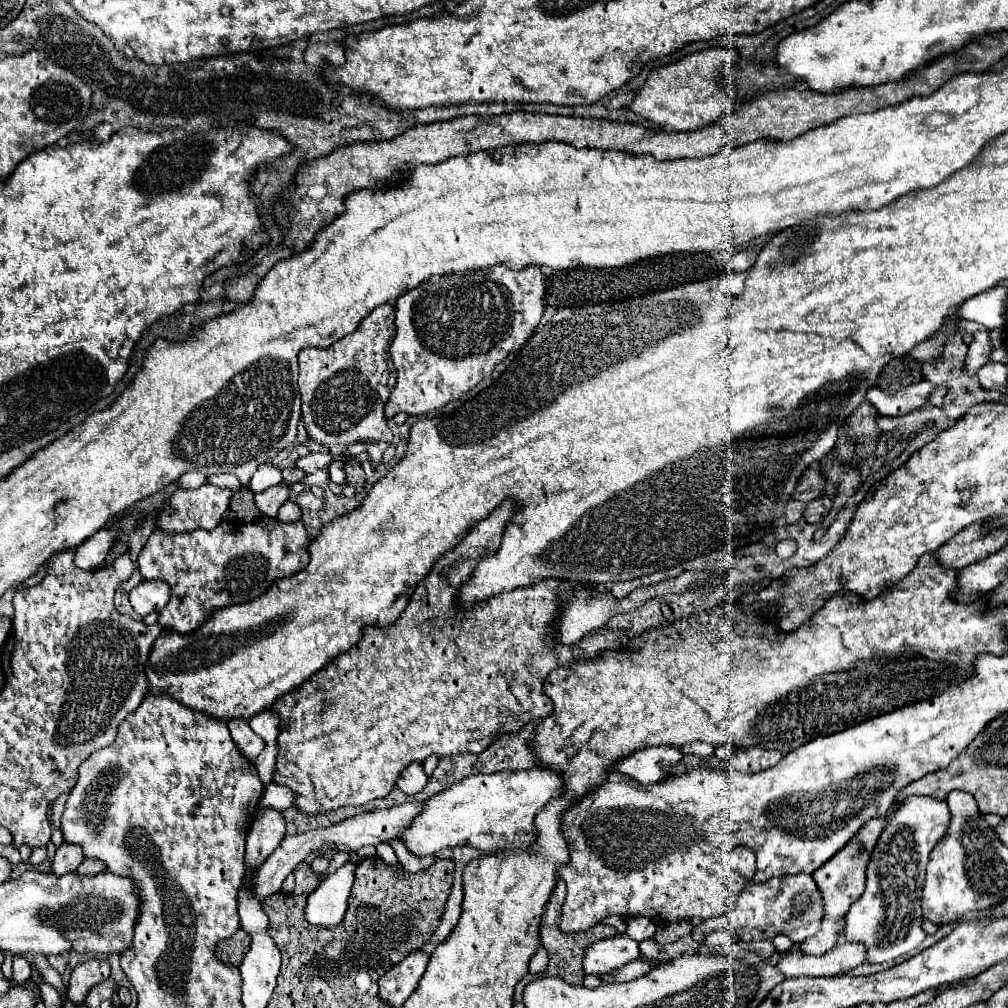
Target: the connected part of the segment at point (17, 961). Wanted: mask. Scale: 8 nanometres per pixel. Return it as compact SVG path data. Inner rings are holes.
M23 956L13 958L13 978L17 982L25 982L25 980L31 978L31 966Z

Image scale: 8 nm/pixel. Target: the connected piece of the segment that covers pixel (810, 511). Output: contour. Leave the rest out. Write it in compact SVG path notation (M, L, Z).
M821 496L821 498L815 498L811 500L807 506L805 506L805 512L803 512L803 520L805 522L819 522L829 510L831 510L831 504L833 504L833 498L829 496Z

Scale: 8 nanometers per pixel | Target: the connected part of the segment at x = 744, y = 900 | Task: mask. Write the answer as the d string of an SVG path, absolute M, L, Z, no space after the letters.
M799 874L799 876L785 876L785 878L771 878L763 884L749 884L743 894L737 898L737 906L725 918L711 918L715 920L715 930L719 924L735 928L739 932L739 940L745 944L767 942L773 940L777 934L789 936L793 942L803 942L805 938L817 934L819 922L823 918L821 910L821 894L817 894L817 886L813 876Z

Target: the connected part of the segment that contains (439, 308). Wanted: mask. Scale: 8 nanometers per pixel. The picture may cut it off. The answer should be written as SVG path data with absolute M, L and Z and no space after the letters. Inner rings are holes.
M491 266L491 268L485 268L485 270L477 270L477 272L473 270L469 274L445 274L445 276L429 278L427 282L423 282L415 290L409 290L401 298L397 298L397 302L395 302L395 326L397 326L397 332L395 332L395 338L393 338L391 348L389 348L393 366L397 370L397 384L393 386L391 396L389 396L387 404L385 404L385 420L391 420L399 412L405 412L405 414L429 414L429 412L435 412L435 410L443 408L445 404L449 404L453 400L459 400L467 390L475 388L481 380L489 378L493 368L501 360L505 360L507 354L517 352L531 338L535 328L539 326L543 310L545 310L543 296L545 296L545 284L543 284L543 274L541 274L539 266L529 266L529 270L509 270L505 266Z

